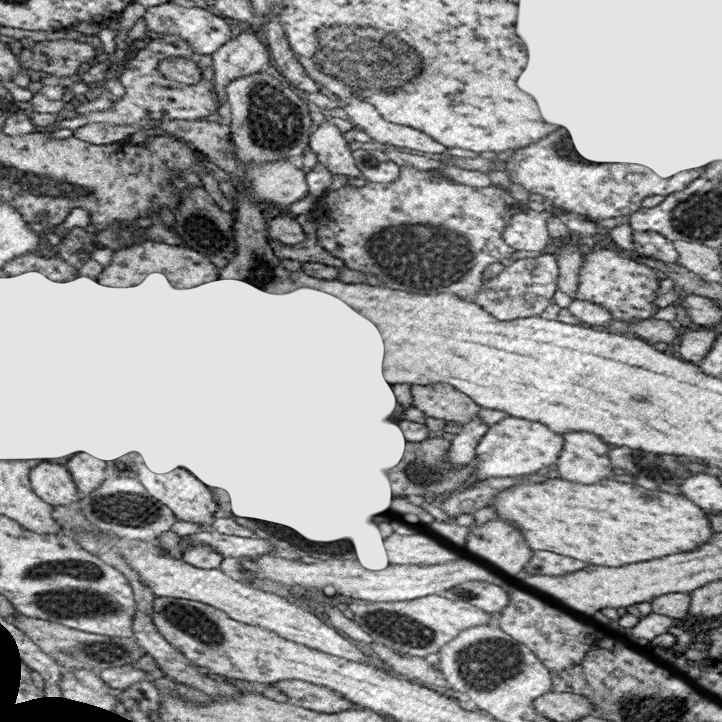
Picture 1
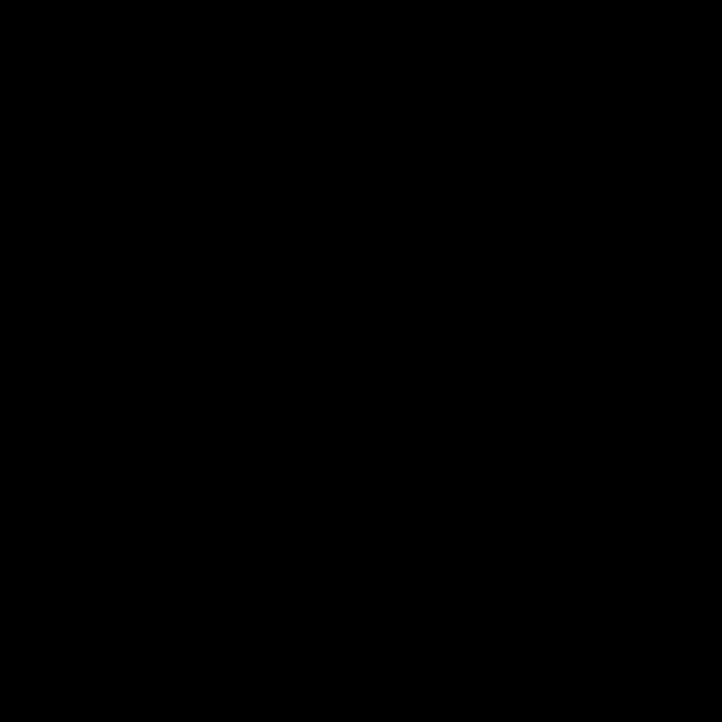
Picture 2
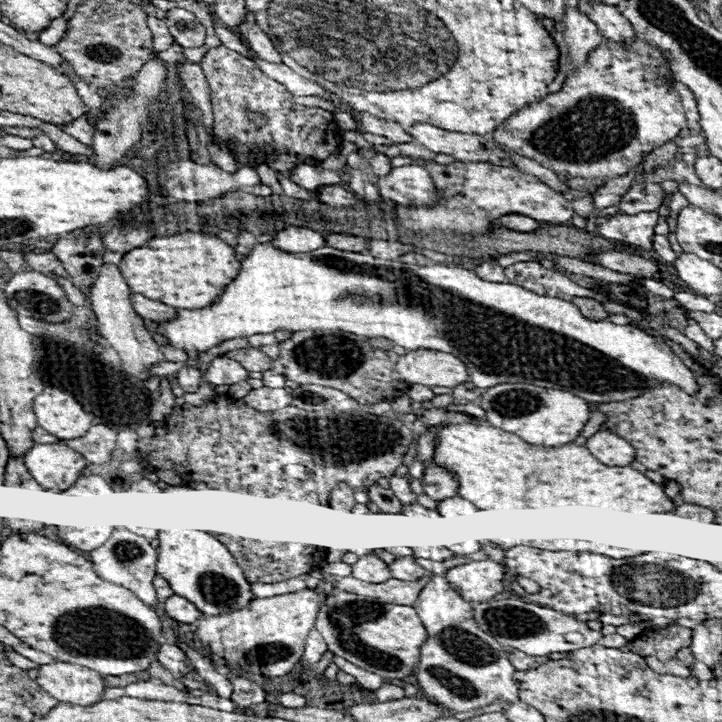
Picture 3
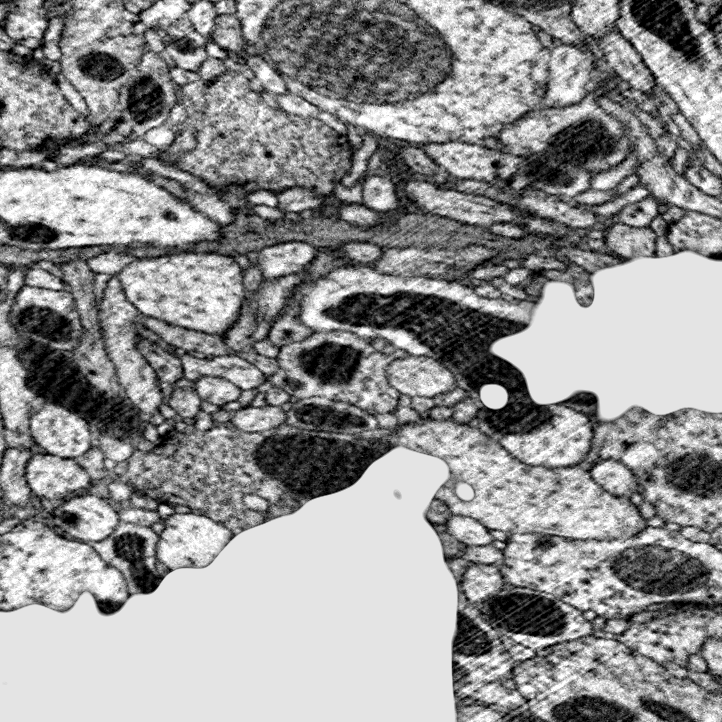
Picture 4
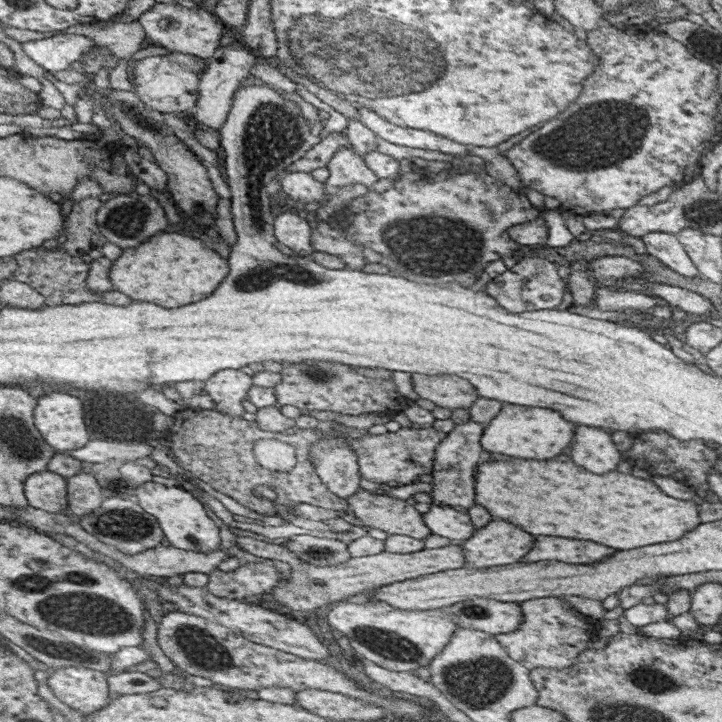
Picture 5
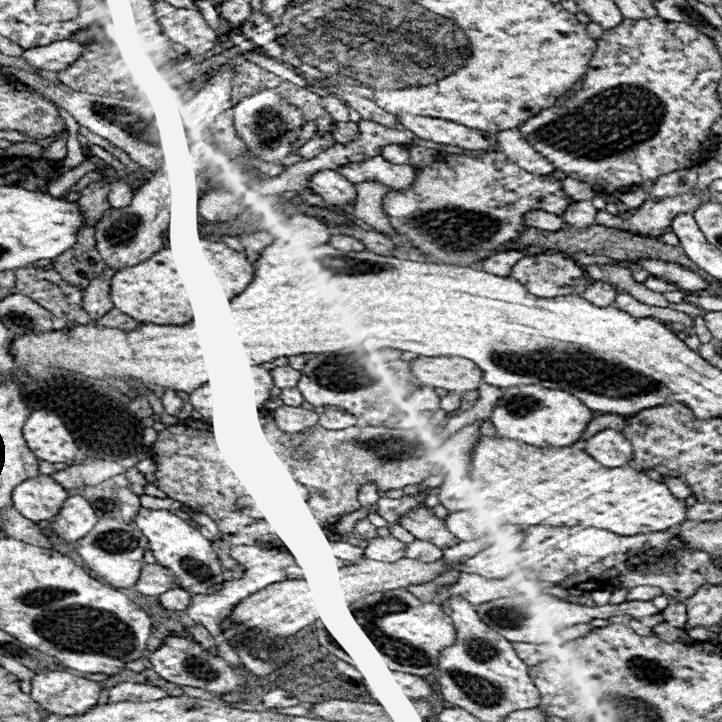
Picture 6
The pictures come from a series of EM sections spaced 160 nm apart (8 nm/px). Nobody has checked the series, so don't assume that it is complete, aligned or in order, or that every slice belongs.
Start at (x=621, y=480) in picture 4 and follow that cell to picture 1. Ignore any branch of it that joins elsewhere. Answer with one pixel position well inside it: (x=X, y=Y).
(x=586, y=461)

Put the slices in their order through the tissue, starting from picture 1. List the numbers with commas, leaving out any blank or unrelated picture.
1, 5, 6, 3, 4

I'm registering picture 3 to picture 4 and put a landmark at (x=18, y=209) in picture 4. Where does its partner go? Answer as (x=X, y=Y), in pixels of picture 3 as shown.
(x=19, y=196)

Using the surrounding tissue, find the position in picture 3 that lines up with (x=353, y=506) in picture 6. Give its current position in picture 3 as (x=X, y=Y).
(x=333, y=486)

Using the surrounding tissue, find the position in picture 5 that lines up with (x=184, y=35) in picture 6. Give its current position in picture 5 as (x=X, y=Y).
(x=180, y=46)

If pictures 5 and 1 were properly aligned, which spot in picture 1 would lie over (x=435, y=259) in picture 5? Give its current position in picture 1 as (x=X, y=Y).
(x=432, y=264)

